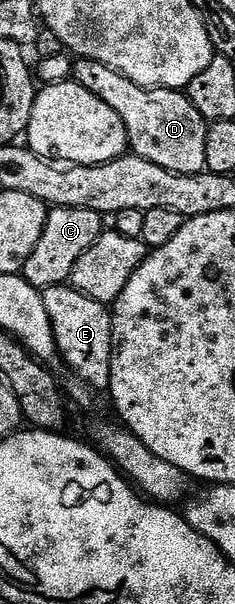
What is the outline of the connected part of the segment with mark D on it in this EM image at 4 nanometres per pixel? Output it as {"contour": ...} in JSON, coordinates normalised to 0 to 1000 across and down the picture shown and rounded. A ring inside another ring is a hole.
{"contour":[[[332,96],[315,103],[306,129],[323,137],[396,154],[404,161],[447,167],[472,180],[489,180],[489,187],[506,187],[506,194],[549,222],[549,242],[562,255],[757,291],[834,293],[872,283],[881,220],[894,205],[855,192],[847,180],[830,180],[800,156],[770,151],[672,151],[630,144],[596,144],[540,127],[523,127],[502,118],[481,118],[468,111],[383,98]]]}

